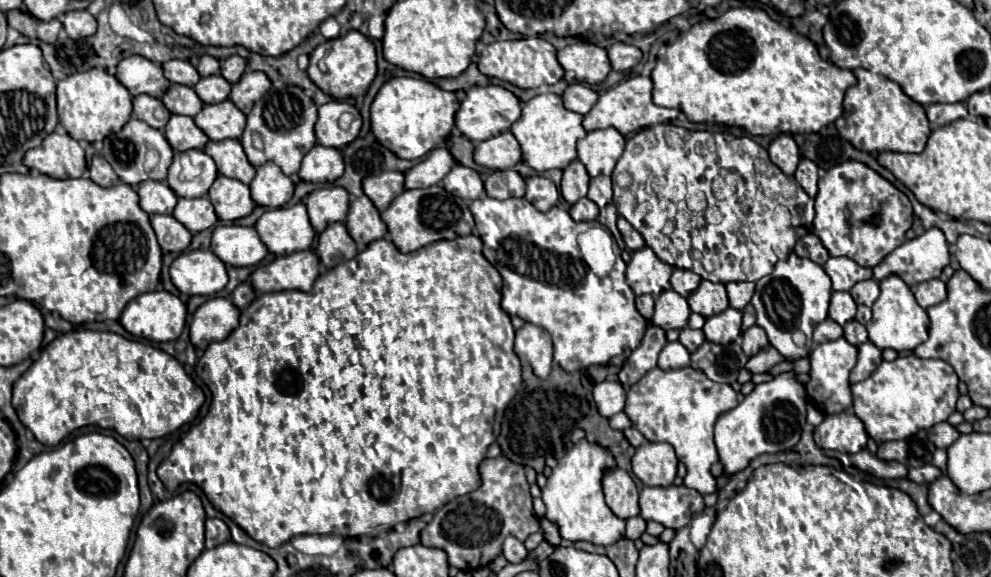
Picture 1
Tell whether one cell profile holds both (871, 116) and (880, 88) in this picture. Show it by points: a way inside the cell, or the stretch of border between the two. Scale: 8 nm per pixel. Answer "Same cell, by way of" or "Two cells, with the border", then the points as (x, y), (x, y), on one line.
Same cell, by way of (867, 108)

